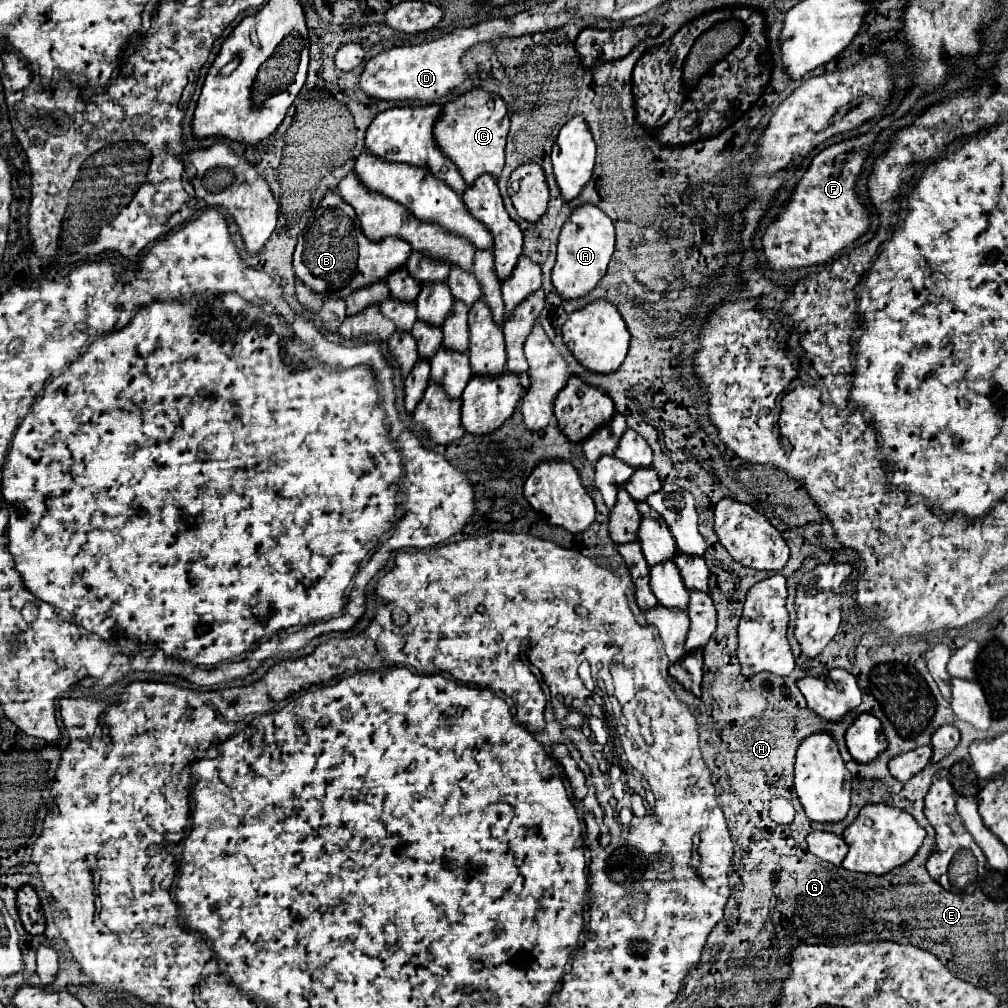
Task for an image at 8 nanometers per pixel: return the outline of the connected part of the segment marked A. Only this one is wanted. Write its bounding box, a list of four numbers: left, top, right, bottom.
[553,203,615,299]

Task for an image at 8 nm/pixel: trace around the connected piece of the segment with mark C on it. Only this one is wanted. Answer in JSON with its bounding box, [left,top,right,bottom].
[435,87,509,185]

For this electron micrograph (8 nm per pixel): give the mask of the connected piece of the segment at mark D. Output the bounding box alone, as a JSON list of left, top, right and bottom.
[361,29,481,101]

